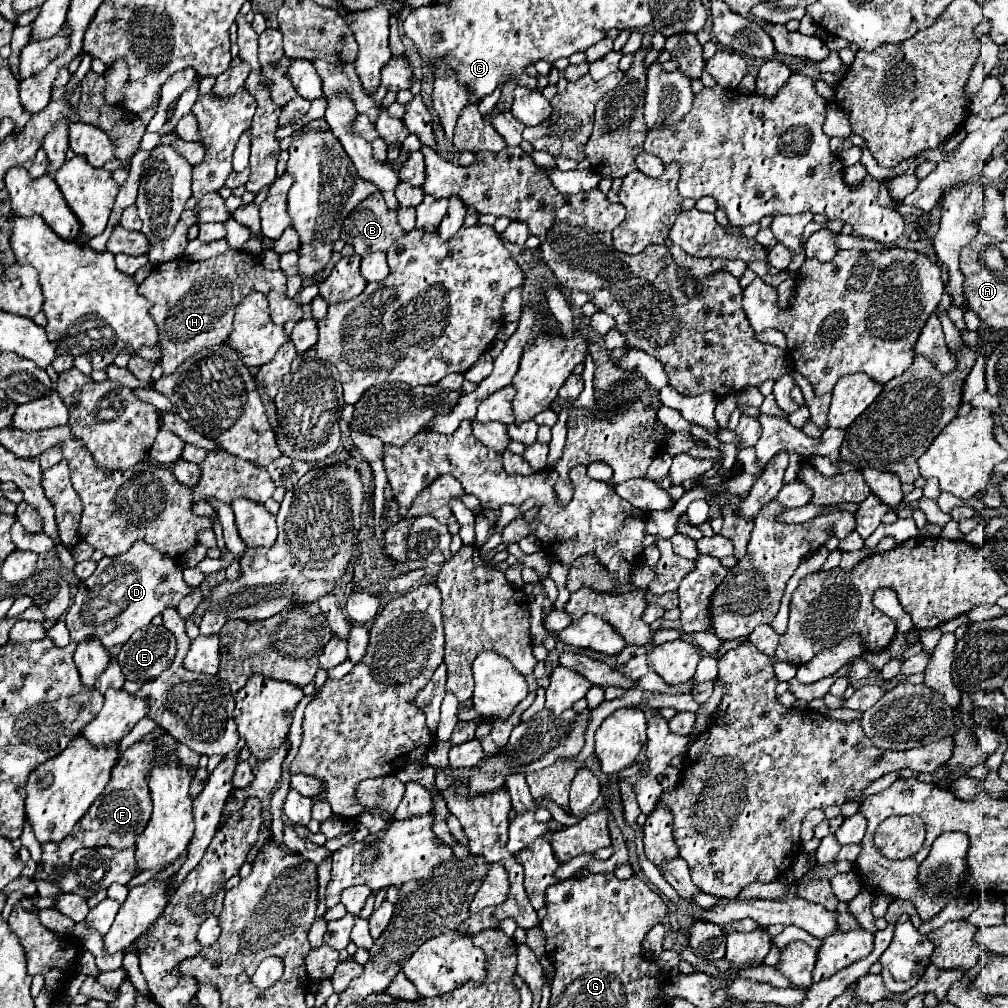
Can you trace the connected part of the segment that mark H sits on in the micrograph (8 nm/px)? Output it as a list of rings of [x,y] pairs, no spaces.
[[[227,250],[221,256],[203,262],[171,260],[155,266],[149,278],[139,284],[139,294],[153,302],[149,314],[159,328],[161,350],[159,366],[163,374],[173,374],[187,358],[201,352],[201,348],[211,348],[229,336],[229,324],[233,320],[235,304],[249,292],[263,292],[269,300],[271,320],[275,324],[285,324],[287,320],[301,320],[303,310],[297,300],[285,296],[285,274],[283,270],[265,270],[257,254],[245,254],[239,250]]]

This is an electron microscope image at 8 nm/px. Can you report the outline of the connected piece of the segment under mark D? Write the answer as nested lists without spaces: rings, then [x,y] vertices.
[[[135,542],[135,548],[129,548],[125,554],[97,562],[95,572],[81,582],[65,614],[65,624],[73,642],[97,638],[105,650],[111,650],[125,644],[135,630],[145,628],[165,608],[175,608],[193,590],[185,584],[181,566],[175,560],[155,552],[149,544]]]

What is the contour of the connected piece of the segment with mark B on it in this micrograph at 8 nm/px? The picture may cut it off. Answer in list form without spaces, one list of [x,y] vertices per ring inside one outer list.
[[[375,192],[343,224],[341,238],[365,258],[371,252],[387,252],[407,232],[397,224],[397,212],[389,210],[381,192]]]

